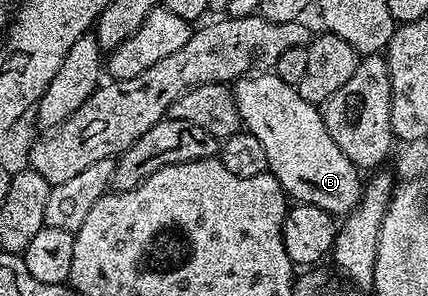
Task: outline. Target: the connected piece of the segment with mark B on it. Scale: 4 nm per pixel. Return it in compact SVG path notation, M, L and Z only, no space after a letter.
M256 72L236 79L231 87L243 129L258 136L266 148L268 170L297 203L314 204L333 216L347 216L362 197L362 174L326 132L324 115L313 103L302 100L299 89L280 80L275 72Z

